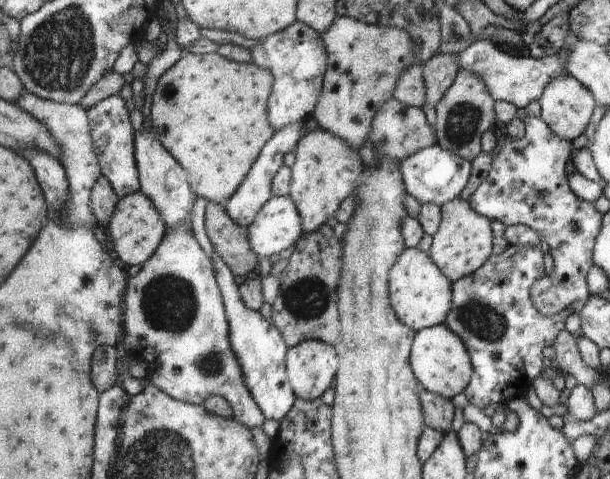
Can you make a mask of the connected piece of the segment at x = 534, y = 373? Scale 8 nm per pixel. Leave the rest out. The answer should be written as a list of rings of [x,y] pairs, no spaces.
[[[508,245],[501,254],[491,255],[489,261],[474,274],[455,282],[455,311],[451,311],[451,319],[446,319],[446,324],[451,331],[459,331],[459,335],[463,335],[462,342],[467,343],[467,347],[471,347],[471,355],[475,355],[475,379],[470,379],[470,385],[463,391],[470,405],[475,408],[489,405],[500,408],[512,399],[525,399],[525,389],[531,387],[531,381],[538,378],[543,369],[543,349],[555,343],[555,338],[565,327],[565,317],[572,313],[563,310],[549,317],[535,307],[530,293],[534,283],[545,275],[543,255],[541,246]]]

